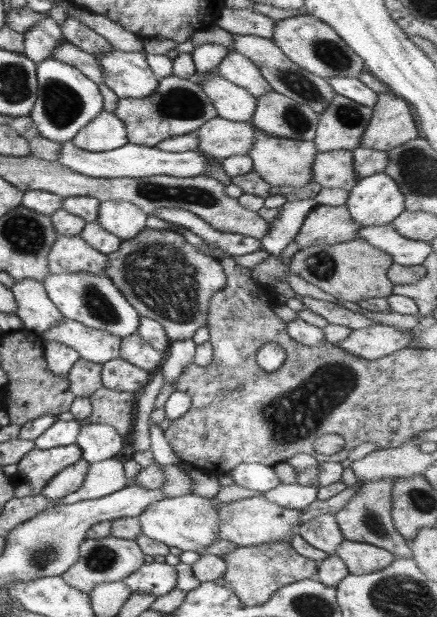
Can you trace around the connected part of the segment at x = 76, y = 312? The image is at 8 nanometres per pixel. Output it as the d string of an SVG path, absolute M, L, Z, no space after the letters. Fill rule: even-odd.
M104 271L100 273L64 273L46 275L43 286L48 298L65 317L87 328L112 333L120 338L137 333L140 316L118 291Z

